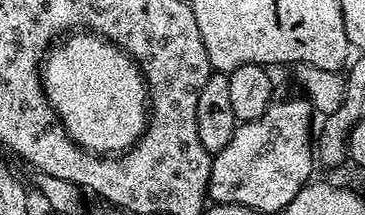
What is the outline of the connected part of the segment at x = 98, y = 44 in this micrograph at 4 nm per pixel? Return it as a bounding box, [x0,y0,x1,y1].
[40,32,148,156]

